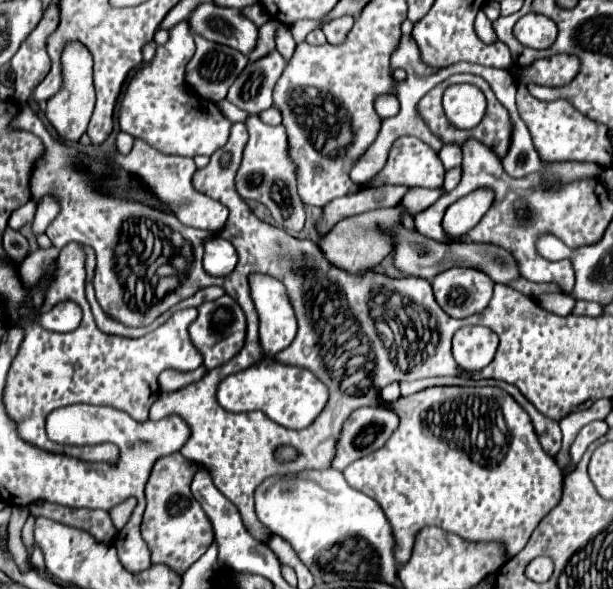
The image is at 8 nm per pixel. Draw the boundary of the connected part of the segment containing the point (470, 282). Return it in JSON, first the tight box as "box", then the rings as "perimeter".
{"box":[432,268,494,318],"perimeter":[[[450,268],[432,280],[434,298],[442,310],[454,318],[482,312],[494,290],[494,282],[480,270]]]}

